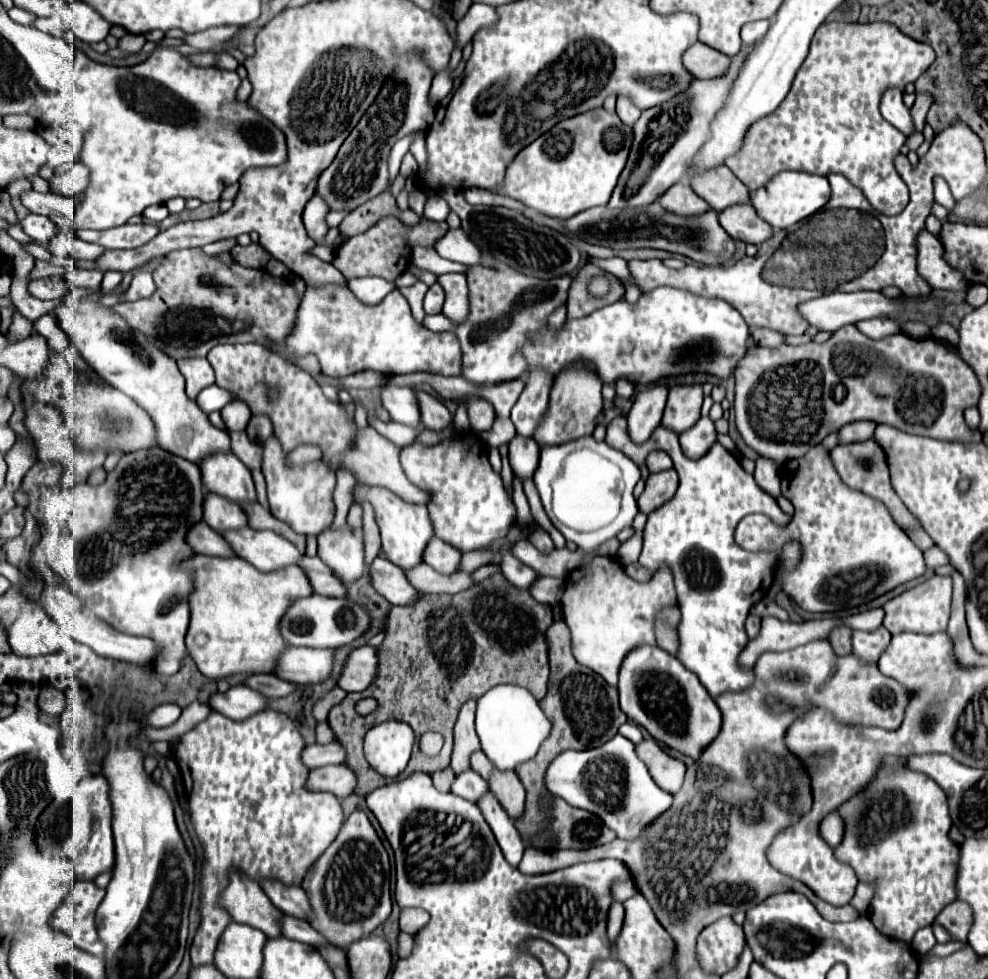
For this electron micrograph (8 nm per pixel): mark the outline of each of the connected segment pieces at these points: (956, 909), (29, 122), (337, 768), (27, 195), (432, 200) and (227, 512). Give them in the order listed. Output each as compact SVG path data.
M956 899L936 917L936 921L950 933L954 941L966 941L966 935L972 925L972 909L968 903Z
M6 115L4 117L4 125L6 127L14 127L14 129L32 129L34 127L34 119L28 115Z
M326 765L310 771L308 787L312 791L330 791L338 799L344 799L356 789L356 773L346 765Z
M30 189L30 191L24 191L20 199L22 199L22 205L28 207L28 211L46 215L50 221L58 225L70 227L74 219L74 199L70 197L62 197L54 193L38 193Z
M430 195L426 201L424 217L430 221L446 221L448 215L450 215L450 207L448 207L446 199L442 199L440 195Z
M206 495L204 521L218 533L248 527L248 517L244 509L236 503L228 503L228 499L220 495Z

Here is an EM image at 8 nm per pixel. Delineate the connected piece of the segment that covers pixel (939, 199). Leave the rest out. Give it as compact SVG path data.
M936 177L934 183L936 183L936 185L934 185L934 197L936 197L936 203L940 203L942 207L946 207L948 213L954 213L956 201L954 201L954 197L952 197L948 185L946 185L944 179L940 179L940 177Z

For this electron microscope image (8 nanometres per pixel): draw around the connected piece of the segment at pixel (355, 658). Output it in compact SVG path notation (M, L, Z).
M372 645L354 649L348 657L346 669L342 671L340 687L348 693L350 691L364 691L372 683L372 679L376 679L378 661L380 661L378 655L380 655L378 647L372 647Z

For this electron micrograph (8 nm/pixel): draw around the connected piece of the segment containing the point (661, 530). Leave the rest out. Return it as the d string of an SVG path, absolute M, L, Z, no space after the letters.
M616 417L606 427L606 443L624 451L638 467L646 465L650 451L666 451L680 477L678 493L662 507L648 515L644 527L644 547L640 553L640 565L648 571L656 571L666 561L676 575L678 607L682 611L680 621L680 663L698 675L712 699L722 693L744 691L754 683L754 667L742 667L738 655L748 643L744 621L752 609L752 603L760 601L774 581L774 567L778 563L776 551L744 551L734 541L734 529L738 521L750 513L764 513L778 527L786 527L791 516L778 507L776 499L766 491L760 491L754 477L746 473L740 461L726 451L720 443L702 459L688 459L678 443L678 435L666 427L658 427L652 437L636 445L626 433L626 419Z

